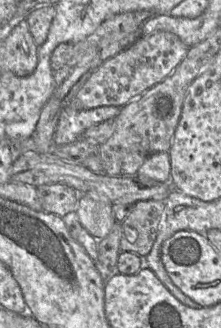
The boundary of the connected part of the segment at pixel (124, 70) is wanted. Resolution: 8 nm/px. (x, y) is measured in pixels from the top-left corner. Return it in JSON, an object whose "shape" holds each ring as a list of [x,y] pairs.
{"shape":[[[168,31],[143,35],[127,49],[107,60],[88,78],[77,92],[73,106],[80,109],[123,107],[168,77],[186,56],[188,49],[177,35]]]}

